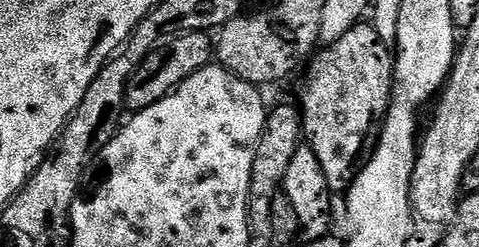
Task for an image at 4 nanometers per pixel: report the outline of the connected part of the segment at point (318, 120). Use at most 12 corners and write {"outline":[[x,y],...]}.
{"outline":[[358,23],[308,62],[303,133],[334,194],[380,138],[394,50]]}

